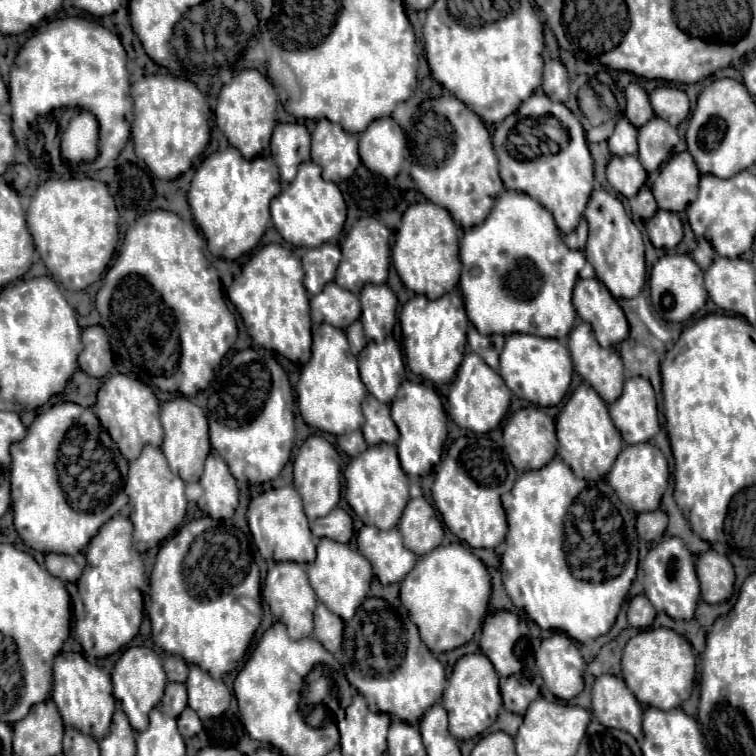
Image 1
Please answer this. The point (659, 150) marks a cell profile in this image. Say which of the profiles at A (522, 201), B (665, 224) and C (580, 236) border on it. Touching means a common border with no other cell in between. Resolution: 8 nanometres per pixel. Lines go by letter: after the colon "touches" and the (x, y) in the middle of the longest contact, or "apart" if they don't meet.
A: apart
B: apart
C: apart

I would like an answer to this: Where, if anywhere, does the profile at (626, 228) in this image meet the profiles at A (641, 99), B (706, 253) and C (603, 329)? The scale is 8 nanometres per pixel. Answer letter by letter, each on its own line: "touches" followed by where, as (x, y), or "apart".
A: apart
B: apart
C: touches (606, 287)

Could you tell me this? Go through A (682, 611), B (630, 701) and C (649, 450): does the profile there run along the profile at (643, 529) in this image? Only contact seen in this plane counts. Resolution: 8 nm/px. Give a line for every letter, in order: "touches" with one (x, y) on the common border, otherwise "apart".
A: touches (660, 541)
B: apart
C: touches (647, 511)

